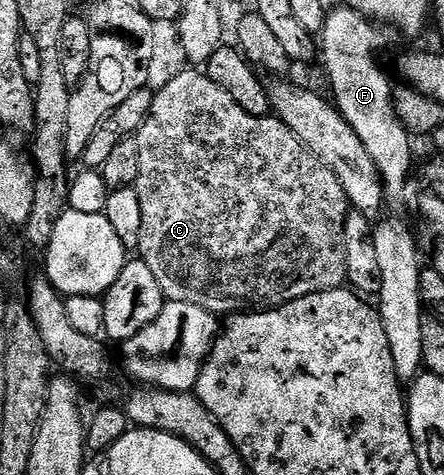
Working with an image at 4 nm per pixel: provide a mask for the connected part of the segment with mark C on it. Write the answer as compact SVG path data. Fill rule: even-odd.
M189 69L191 71L181 71L174 79L169 79L158 90L153 97L153 104L147 113L147 117L143 121L143 125L138 129L135 136L139 145L139 177L135 184L139 193L139 205L143 208L143 233L139 233L139 245L137 251L140 259L145 262L147 269L151 269L151 273L155 273L155 281L159 281L159 285L165 291L166 300L175 303L190 303L191 305L199 305L214 313L248 313L254 309L268 309L270 307L281 307L284 303L290 303L296 299L307 297L311 293L323 293L330 291L336 287L342 286L346 282L345 274L347 273L347 253L345 252L345 222L351 210L349 206L349 198L347 193L343 193L343 185L339 185L339 177L327 165L323 165L323 161L319 161L319 157L315 157L304 147L295 137L295 133L291 133L291 129L285 123L276 117L262 117L260 115L252 115L243 109L239 109L239 105L235 101L235 97L231 97L231 93L227 93L223 89L219 89L219 85L215 85L215 81L211 81L208 74L202 73L197 69Z

